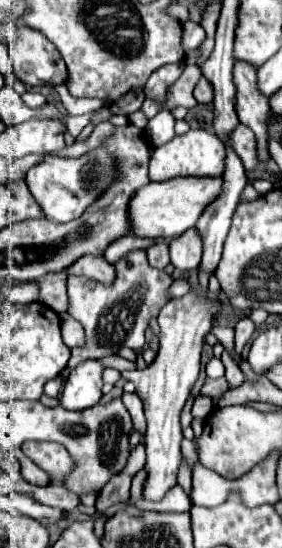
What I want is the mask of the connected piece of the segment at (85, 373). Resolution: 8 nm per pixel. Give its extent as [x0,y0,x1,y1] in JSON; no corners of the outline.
[59,361,103,411]

